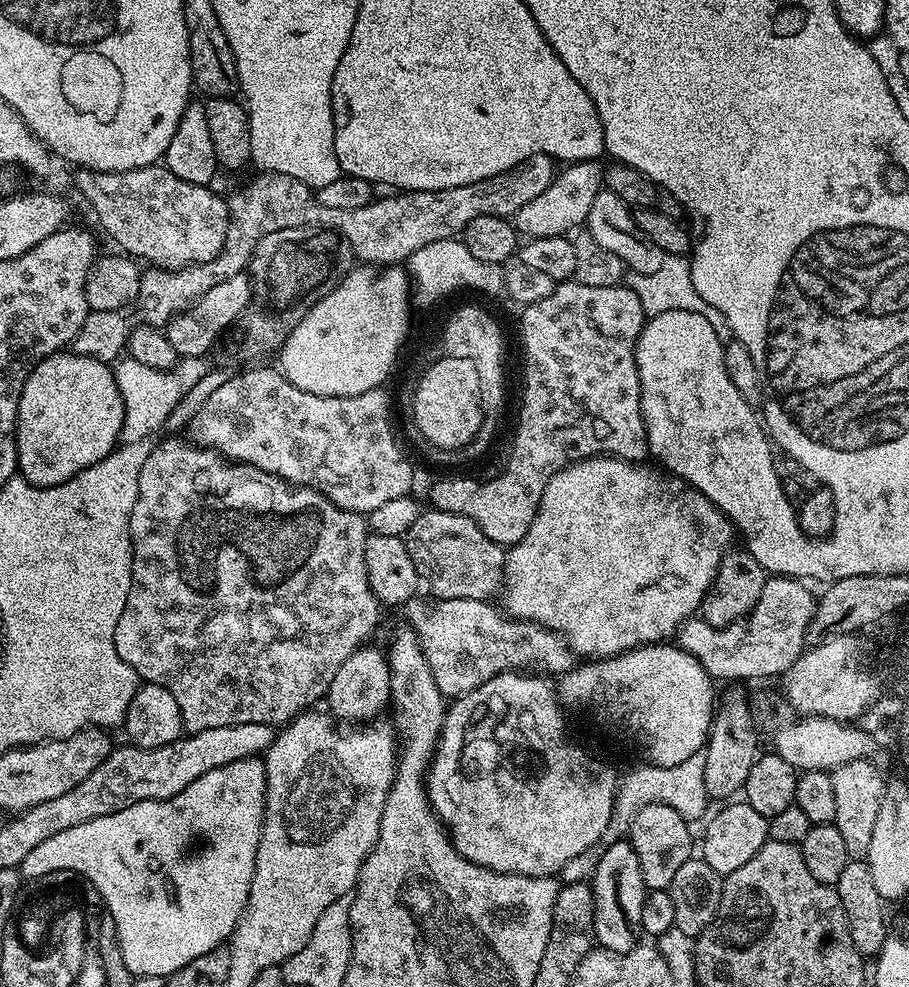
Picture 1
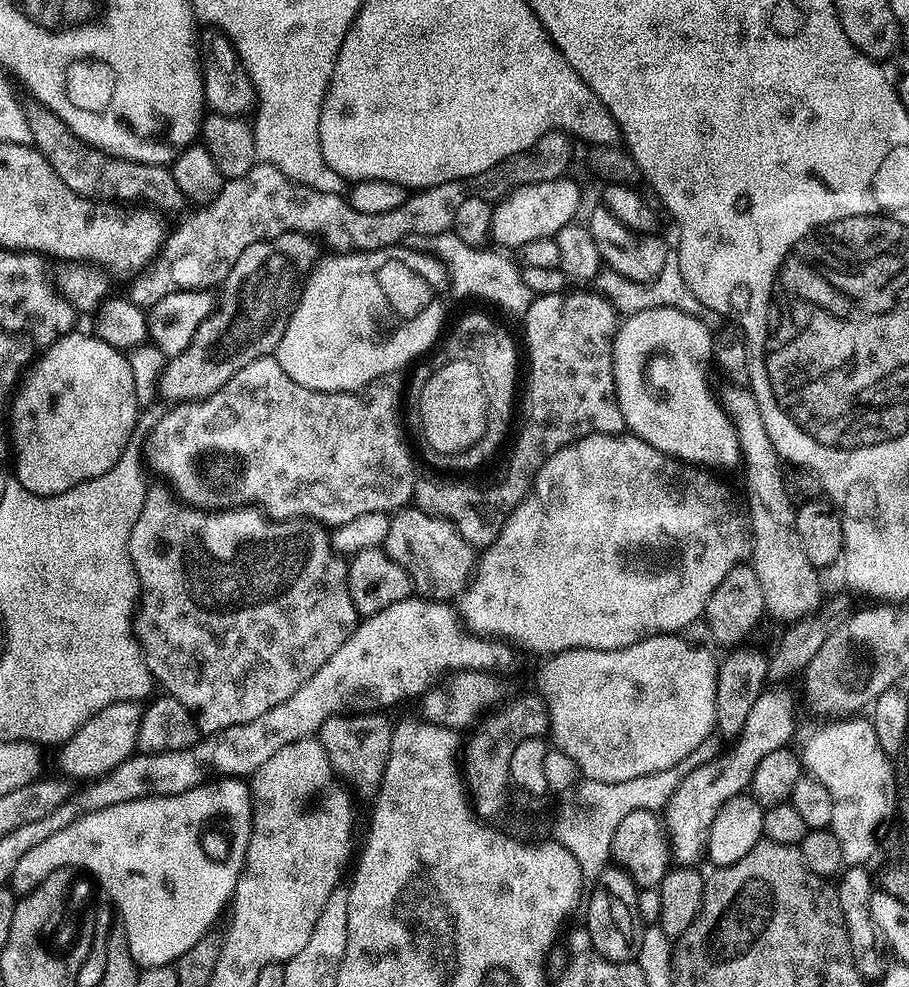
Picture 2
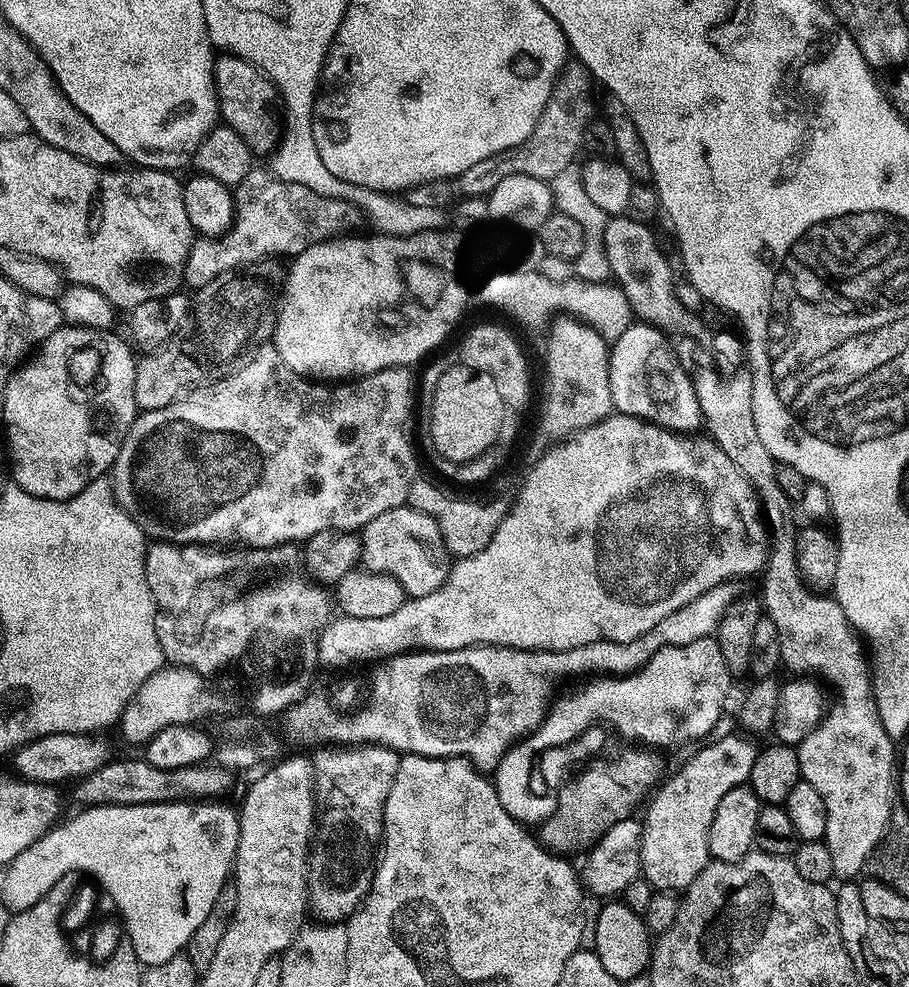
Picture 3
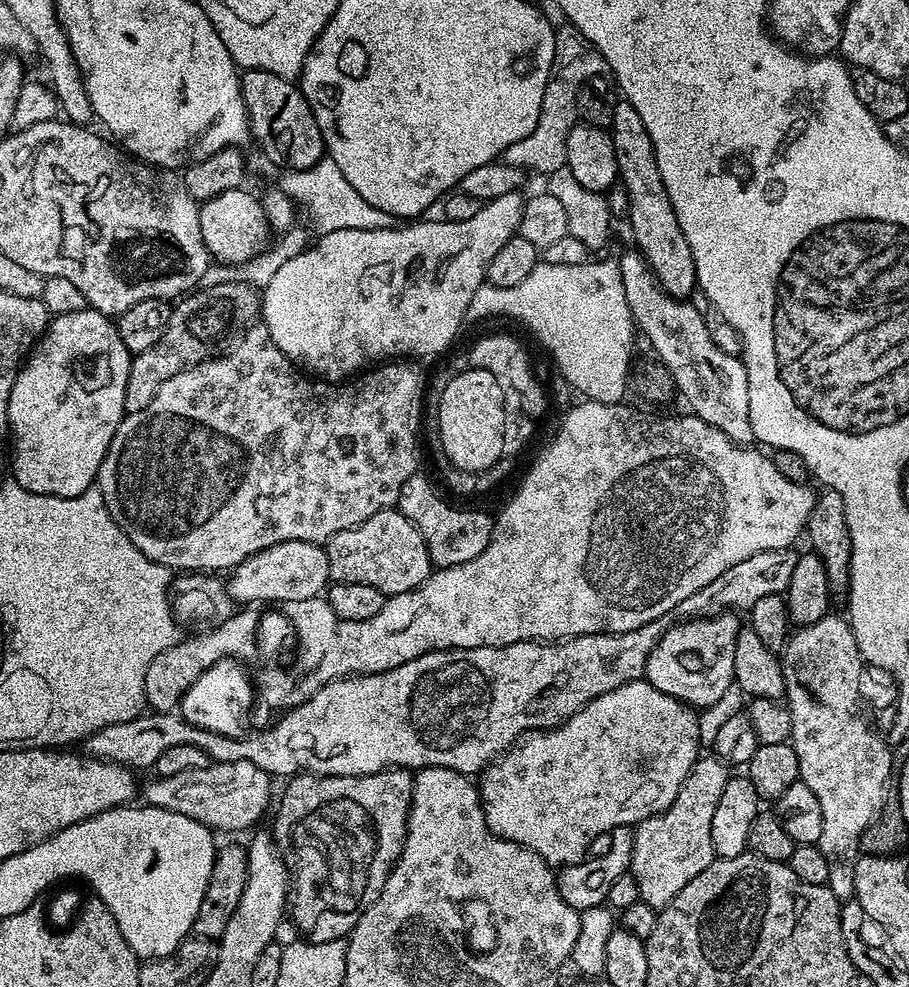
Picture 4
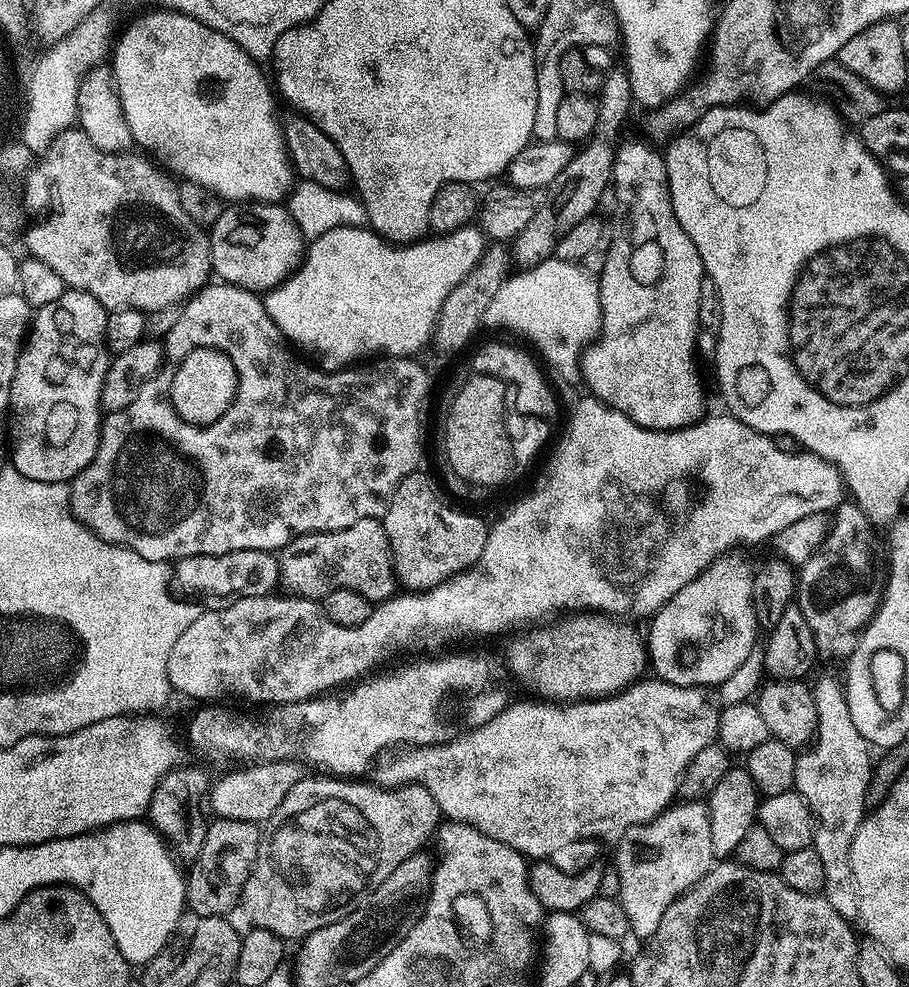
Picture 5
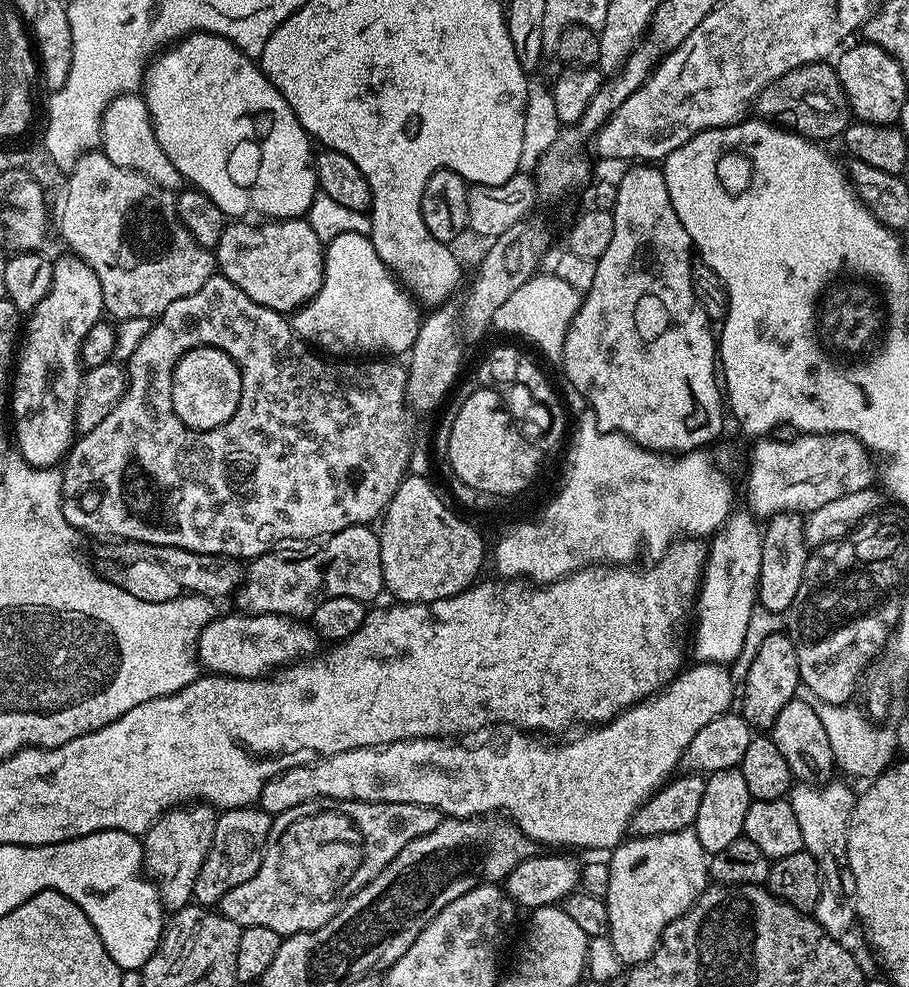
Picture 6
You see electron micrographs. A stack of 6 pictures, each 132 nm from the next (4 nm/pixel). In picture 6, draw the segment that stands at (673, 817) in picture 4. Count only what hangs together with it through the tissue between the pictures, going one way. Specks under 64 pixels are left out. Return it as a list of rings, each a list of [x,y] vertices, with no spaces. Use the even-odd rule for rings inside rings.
[[[691,827],[679,828],[677,832],[659,832],[656,836],[633,835],[611,849],[611,854],[606,932],[616,945],[621,961],[635,966],[656,949],[666,926],[677,920],[704,893],[710,883],[710,856]]]

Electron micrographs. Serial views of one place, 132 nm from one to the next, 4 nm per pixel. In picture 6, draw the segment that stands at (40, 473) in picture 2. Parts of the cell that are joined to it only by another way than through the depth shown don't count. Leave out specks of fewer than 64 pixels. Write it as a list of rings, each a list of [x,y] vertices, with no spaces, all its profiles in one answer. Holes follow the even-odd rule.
[[[68,254],[52,266],[50,290],[26,320],[14,375],[10,380],[10,412],[14,417],[19,453],[30,464],[51,467],[72,451],[78,436],[76,403],[80,401],[82,357],[80,348],[89,330],[105,315],[98,274],[79,255]]]

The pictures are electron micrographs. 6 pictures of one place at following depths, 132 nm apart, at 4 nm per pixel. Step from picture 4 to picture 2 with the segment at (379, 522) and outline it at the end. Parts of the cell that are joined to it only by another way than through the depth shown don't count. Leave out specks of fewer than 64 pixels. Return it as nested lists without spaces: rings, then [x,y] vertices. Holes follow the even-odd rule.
[[[405,506],[391,517],[389,533],[382,547],[398,566],[402,566],[402,570],[406,570],[415,595],[426,600],[448,602],[452,600],[451,596],[459,597],[468,587],[478,563],[472,545],[458,534],[449,520],[440,520],[415,506]]]

